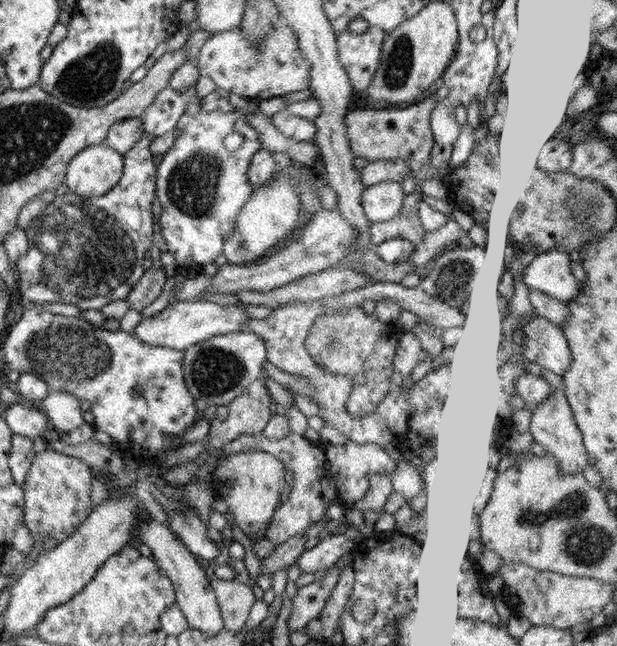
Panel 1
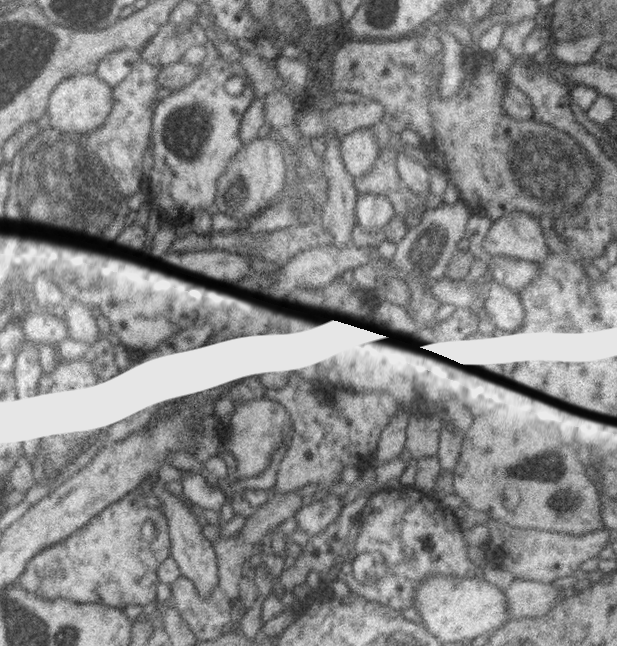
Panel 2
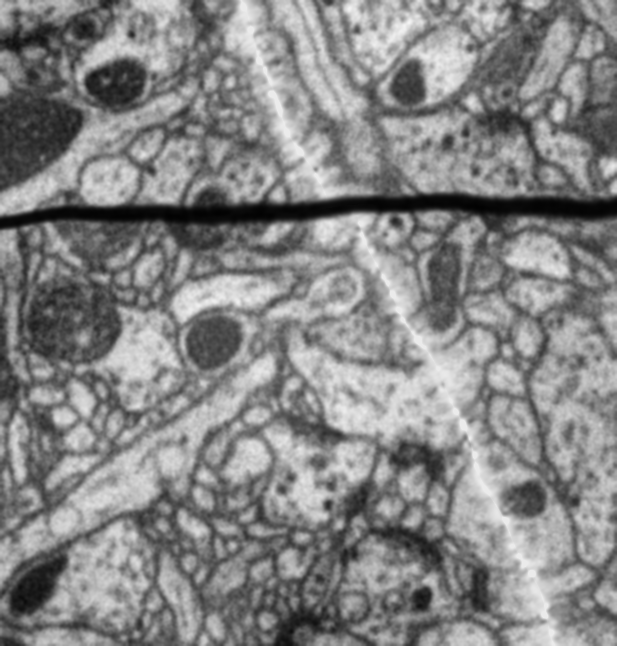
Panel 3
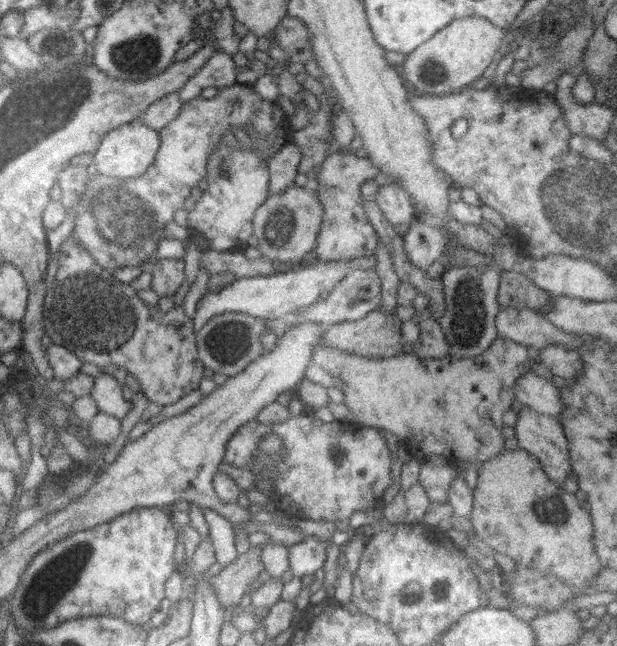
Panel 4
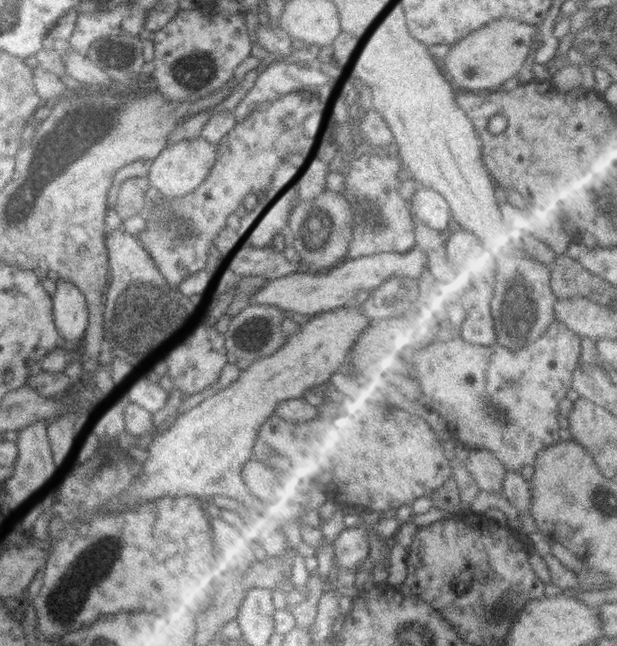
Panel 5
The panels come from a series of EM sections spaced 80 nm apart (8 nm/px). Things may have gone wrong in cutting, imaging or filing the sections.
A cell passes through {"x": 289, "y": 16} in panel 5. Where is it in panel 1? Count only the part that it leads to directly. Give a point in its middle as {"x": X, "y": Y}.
{"x": 220, "y": 5}

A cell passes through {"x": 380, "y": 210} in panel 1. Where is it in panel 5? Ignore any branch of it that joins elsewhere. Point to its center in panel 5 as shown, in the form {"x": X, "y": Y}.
{"x": 433, "y": 210}

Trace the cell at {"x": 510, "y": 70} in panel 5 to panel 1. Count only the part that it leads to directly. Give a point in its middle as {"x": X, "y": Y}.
{"x": 417, "y": 52}

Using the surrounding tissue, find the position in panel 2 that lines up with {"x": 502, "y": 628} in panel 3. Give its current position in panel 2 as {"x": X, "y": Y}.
{"x": 521, "y": 583}

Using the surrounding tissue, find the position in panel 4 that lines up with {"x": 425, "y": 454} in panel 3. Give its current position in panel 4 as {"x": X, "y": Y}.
{"x": 443, "y": 446}

